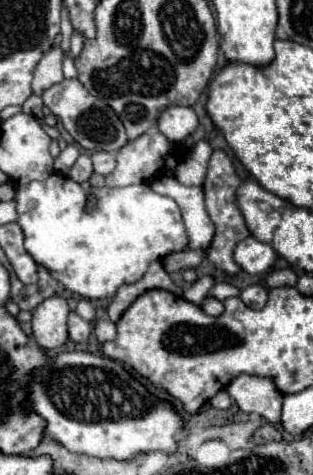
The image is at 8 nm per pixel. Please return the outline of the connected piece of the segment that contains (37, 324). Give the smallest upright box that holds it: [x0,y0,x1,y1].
[32,297,68,349]

